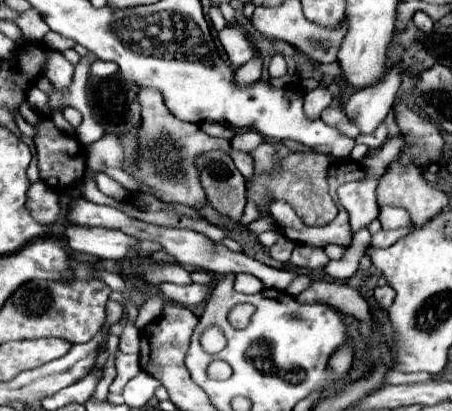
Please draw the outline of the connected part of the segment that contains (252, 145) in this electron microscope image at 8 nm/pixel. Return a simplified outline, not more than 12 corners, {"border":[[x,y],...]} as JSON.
{"border":[[243,131],[231,140],[235,150],[251,153],[263,137]]}

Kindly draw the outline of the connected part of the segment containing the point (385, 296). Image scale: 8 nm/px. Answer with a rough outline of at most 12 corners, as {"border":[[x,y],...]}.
{"border":[[389,285],[375,289],[377,299],[385,309],[389,309],[395,291]]}

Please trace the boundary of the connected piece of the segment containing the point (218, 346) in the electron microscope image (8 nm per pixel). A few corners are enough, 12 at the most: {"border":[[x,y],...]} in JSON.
{"border":[[209,327],[200,337],[203,350],[215,354],[226,346],[218,327]]}

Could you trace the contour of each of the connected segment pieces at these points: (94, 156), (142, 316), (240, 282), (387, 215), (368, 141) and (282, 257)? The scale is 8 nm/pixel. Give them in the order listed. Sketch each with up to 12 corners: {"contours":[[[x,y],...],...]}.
{"contours":[[[105,135],[86,147],[86,164],[94,172],[123,169],[123,139]],[[151,297],[139,309],[139,319],[135,327],[145,325],[161,315],[163,301],[161,297]],[[247,273],[236,275],[234,289],[254,294],[264,288],[259,279]],[[381,207],[382,229],[411,225],[409,213],[401,207]],[[381,123],[373,133],[359,135],[355,141],[377,149],[389,137],[387,125]],[[285,235],[269,249],[275,261],[289,261],[295,243]]]}

